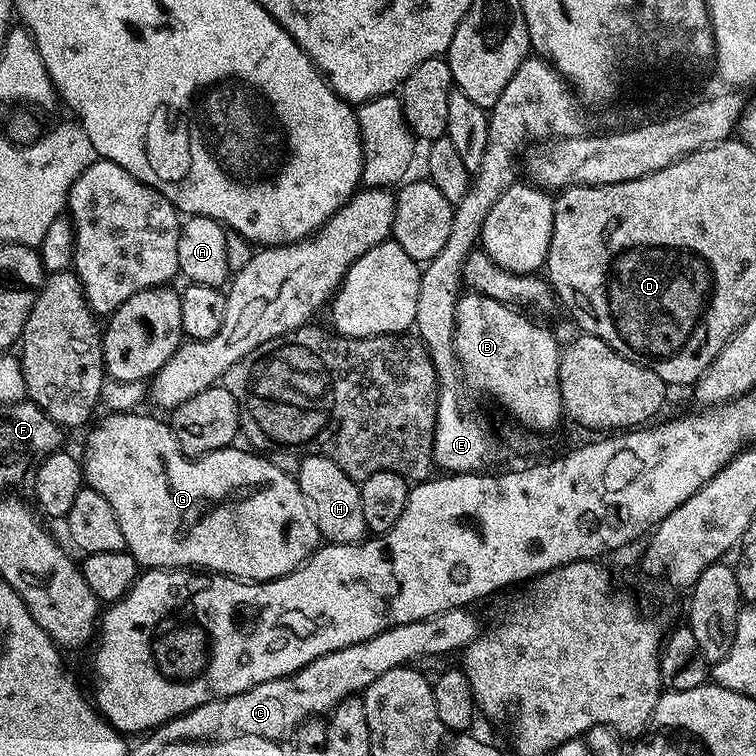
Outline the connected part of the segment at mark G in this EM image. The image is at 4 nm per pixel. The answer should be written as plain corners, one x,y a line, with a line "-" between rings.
116,412
113,416
108,416
92,433
88,436
88,441
84,444
84,456
82,455
82,467
87,487
98,490
106,502
110,502
114,515
118,518
118,526
122,526
122,538
124,547
131,552
137,565
145,569
150,568
171,568
173,570
207,570
212,574
221,576
235,576
237,580
273,580
279,576
285,576
295,570
299,564
304,563
317,548
321,547
322,537
318,526
312,517
310,506
302,494
302,490
296,484
293,477
282,474
278,466
274,466
263,455
255,451
247,450
243,452
237,446
219,448
213,452
206,453
205,456
186,456
184,451
178,446
174,438
171,427
160,420
155,420
152,416
139,416
136,412

